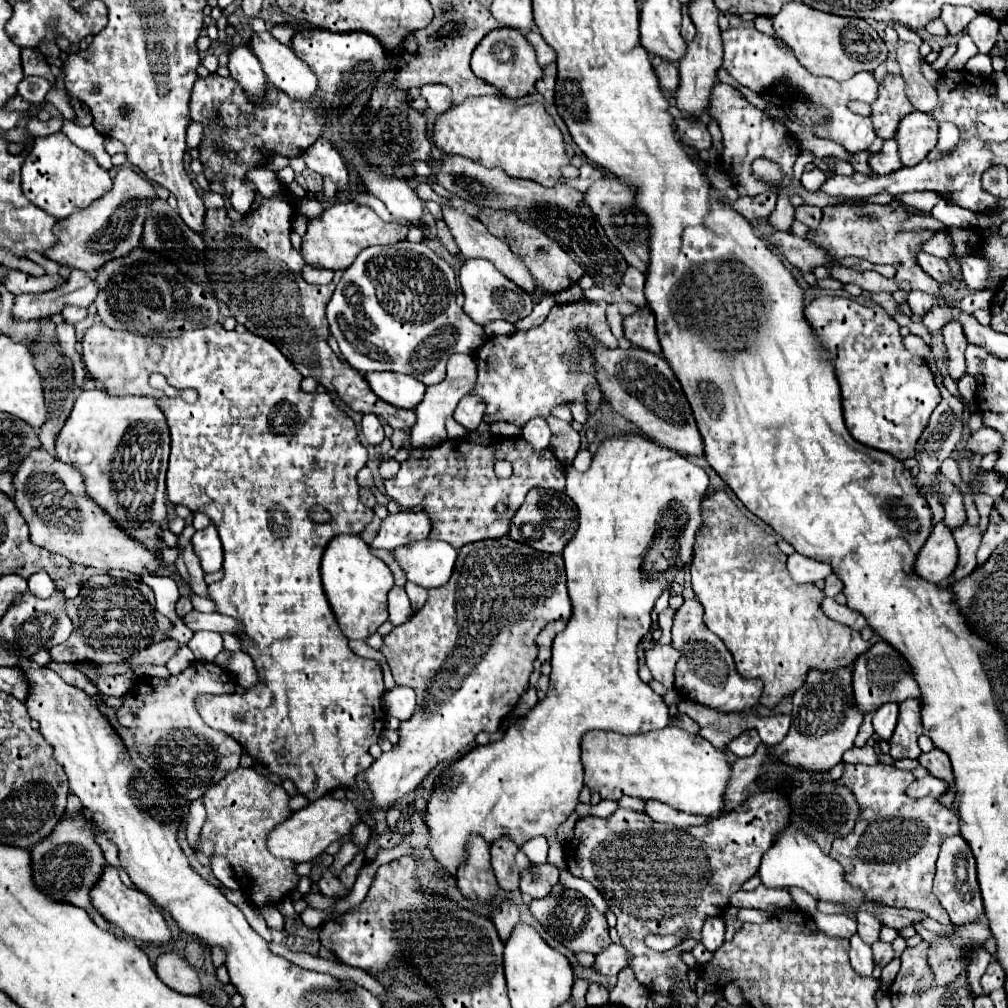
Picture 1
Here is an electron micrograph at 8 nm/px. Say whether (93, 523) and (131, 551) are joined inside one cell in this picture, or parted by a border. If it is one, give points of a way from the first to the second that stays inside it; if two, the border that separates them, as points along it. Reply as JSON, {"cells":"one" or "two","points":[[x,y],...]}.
{"cells":"one","points":[[109,542]]}

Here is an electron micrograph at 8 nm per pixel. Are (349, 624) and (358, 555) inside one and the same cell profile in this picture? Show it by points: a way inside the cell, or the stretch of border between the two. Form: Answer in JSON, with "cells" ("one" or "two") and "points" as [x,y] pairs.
{"cells":"one","points":[[361,588]]}

